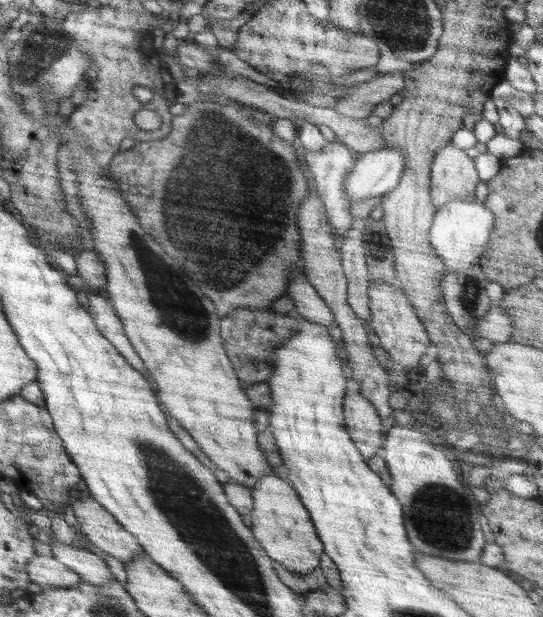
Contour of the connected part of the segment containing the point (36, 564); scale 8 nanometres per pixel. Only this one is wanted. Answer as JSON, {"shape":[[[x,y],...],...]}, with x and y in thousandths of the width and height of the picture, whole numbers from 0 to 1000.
{"shape":[[[66,900],[46,921],[57,943],[76,948],[79,955],[116,955],[144,950],[155,942],[142,927],[96,901]]]}

